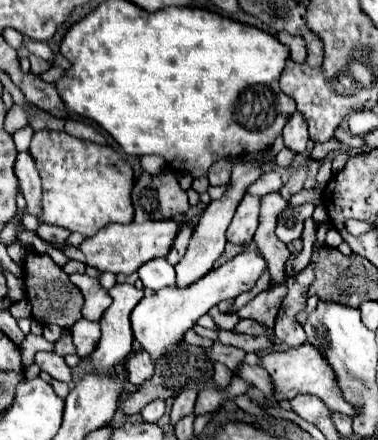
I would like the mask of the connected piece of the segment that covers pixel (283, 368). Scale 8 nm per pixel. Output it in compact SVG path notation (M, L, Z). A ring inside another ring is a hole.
M309 342L301 344L299 348L271 350L271 352L267 352L265 356L261 356L259 366L269 372L271 382L273 382L273 392L271 392L271 396L269 396L269 402L279 404L281 400L291 400L291 398L295 398L295 396L309 394L309 396L321 398L321 400L327 404L327 408L331 408L333 412L343 412L343 414L347 414L347 416L353 416L353 414L355 414L353 406L343 400L341 390L337 388L333 370L329 368L329 364L325 364L323 356L321 356Z

